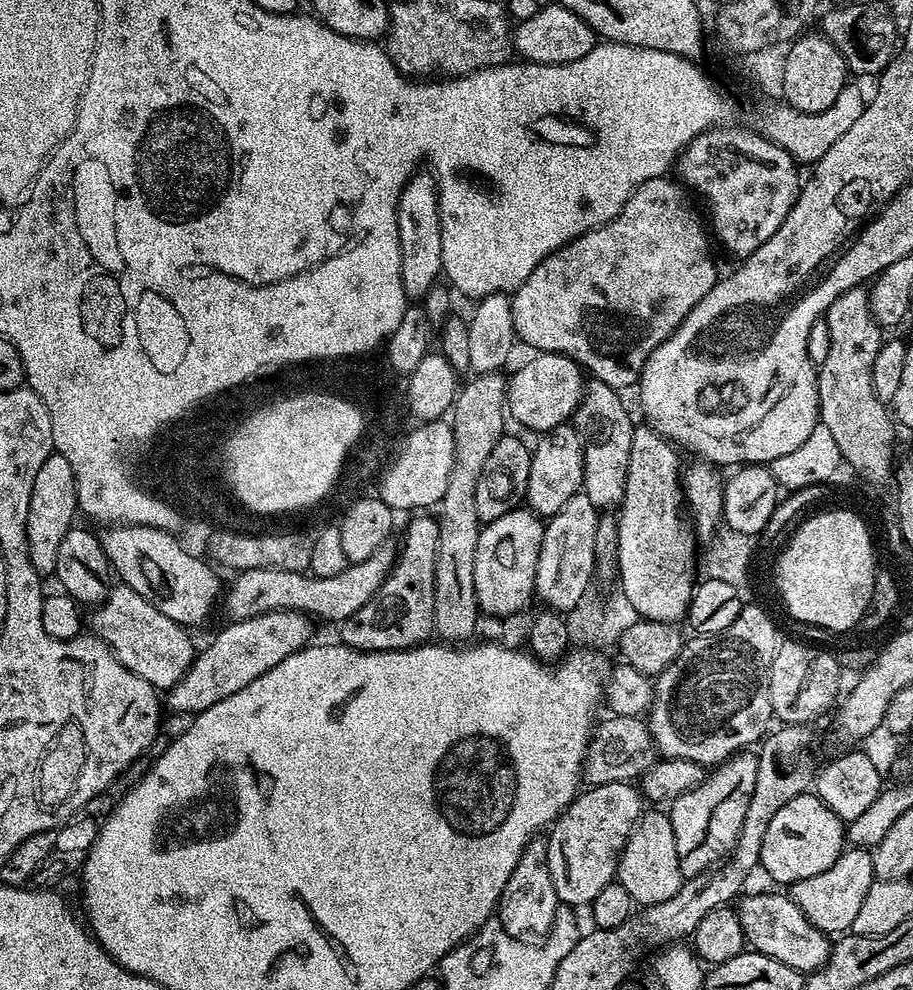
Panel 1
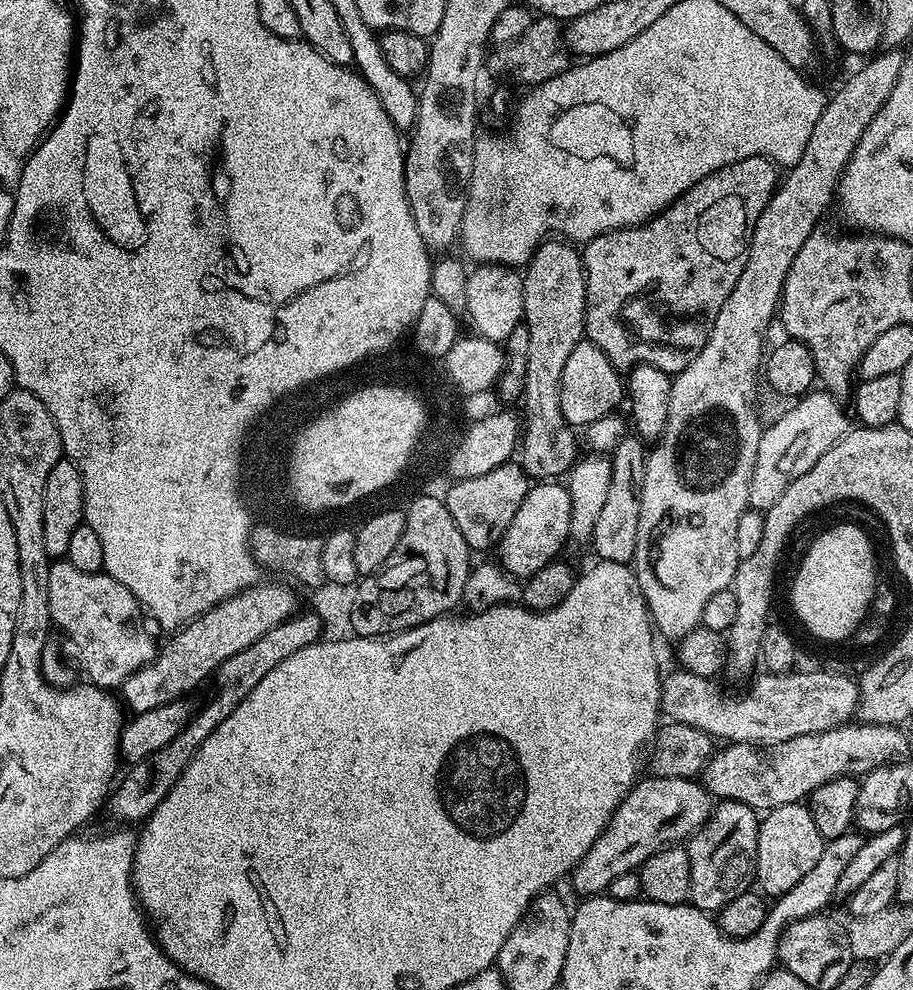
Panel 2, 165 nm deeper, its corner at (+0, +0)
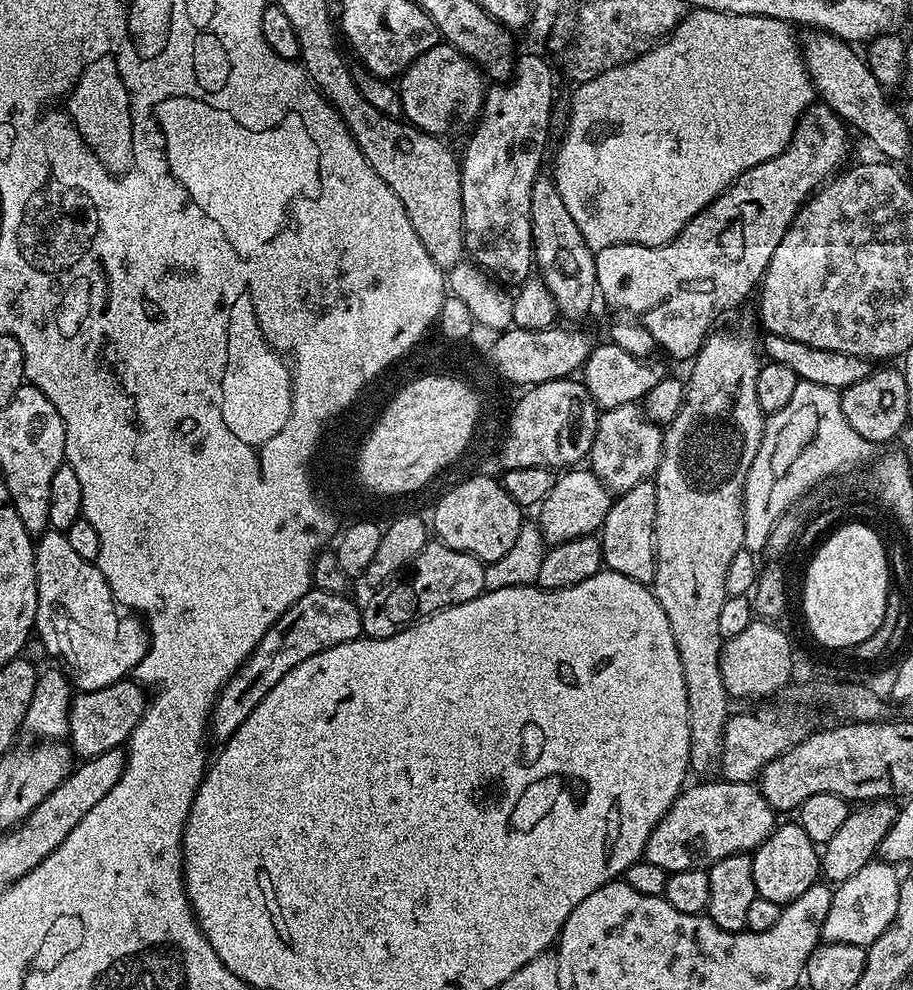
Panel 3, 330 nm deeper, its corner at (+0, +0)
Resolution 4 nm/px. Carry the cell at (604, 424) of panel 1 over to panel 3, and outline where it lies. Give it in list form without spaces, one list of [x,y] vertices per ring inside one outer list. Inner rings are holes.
[[[652,480],[638,482],[630,490],[619,493],[613,499],[610,510],[606,514],[606,522],[600,527],[599,537],[604,554],[604,568],[617,572],[626,578],[634,578],[634,582],[651,585],[656,573],[656,511],[658,510],[658,494]]]

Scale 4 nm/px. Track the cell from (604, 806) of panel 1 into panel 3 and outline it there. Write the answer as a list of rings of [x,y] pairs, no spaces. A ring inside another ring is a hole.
[[[723,778],[704,780],[696,783],[700,784],[696,784],[694,786],[689,785],[688,787],[685,787],[684,791],[680,793],[679,798],[676,799],[675,802],[672,804],[671,810],[668,811],[666,815],[664,815],[662,819],[659,820],[658,826],[656,826],[651,832],[650,838],[647,840],[647,846],[644,848],[644,858],[654,863],[654,866],[659,866],[670,874],[677,872],[678,870],[709,868],[713,866],[713,864],[716,864],[718,861],[720,861],[722,858],[755,851],[757,848],[760,847],[760,844],[765,841],[766,838],[771,834],[778,822],[775,809],[772,809],[769,806],[769,803],[766,802],[763,794],[761,794],[759,790],[759,787],[755,783],[736,783],[730,782],[729,780]]]

